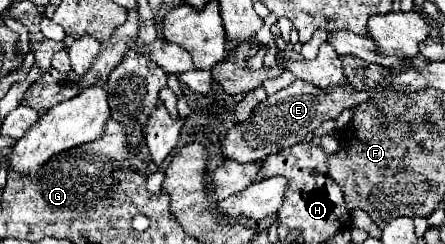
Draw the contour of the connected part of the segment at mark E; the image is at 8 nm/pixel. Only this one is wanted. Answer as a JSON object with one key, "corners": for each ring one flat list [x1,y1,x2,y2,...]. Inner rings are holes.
{"corners":[[296,79,290,87,270,95,266,101,262,101,252,115,238,123,234,129,228,131,228,135,222,141,222,155,240,163,246,161,262,161,264,157,278,153,284,147,292,147,304,137,322,125,322,121,336,119,344,109,358,105,366,99,366,93,358,97,358,91,352,91,352,85,346,87,332,87,328,93,320,91,318,87]]}

